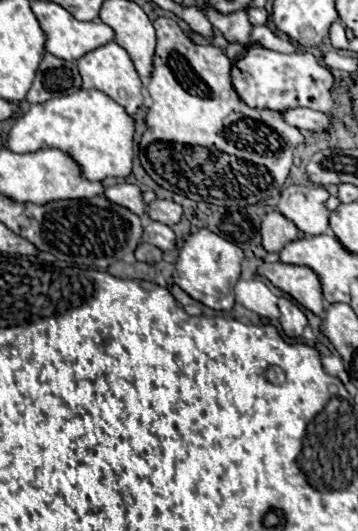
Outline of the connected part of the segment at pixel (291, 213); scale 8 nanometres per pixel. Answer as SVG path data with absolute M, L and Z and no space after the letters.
M290 185L286 189L282 189L282 197L276 205L276 211L280 211L286 219L290 219L300 231L304 231L306 235L322 235L328 231L328 209L326 209L326 199L328 199L328 191L322 185Z

